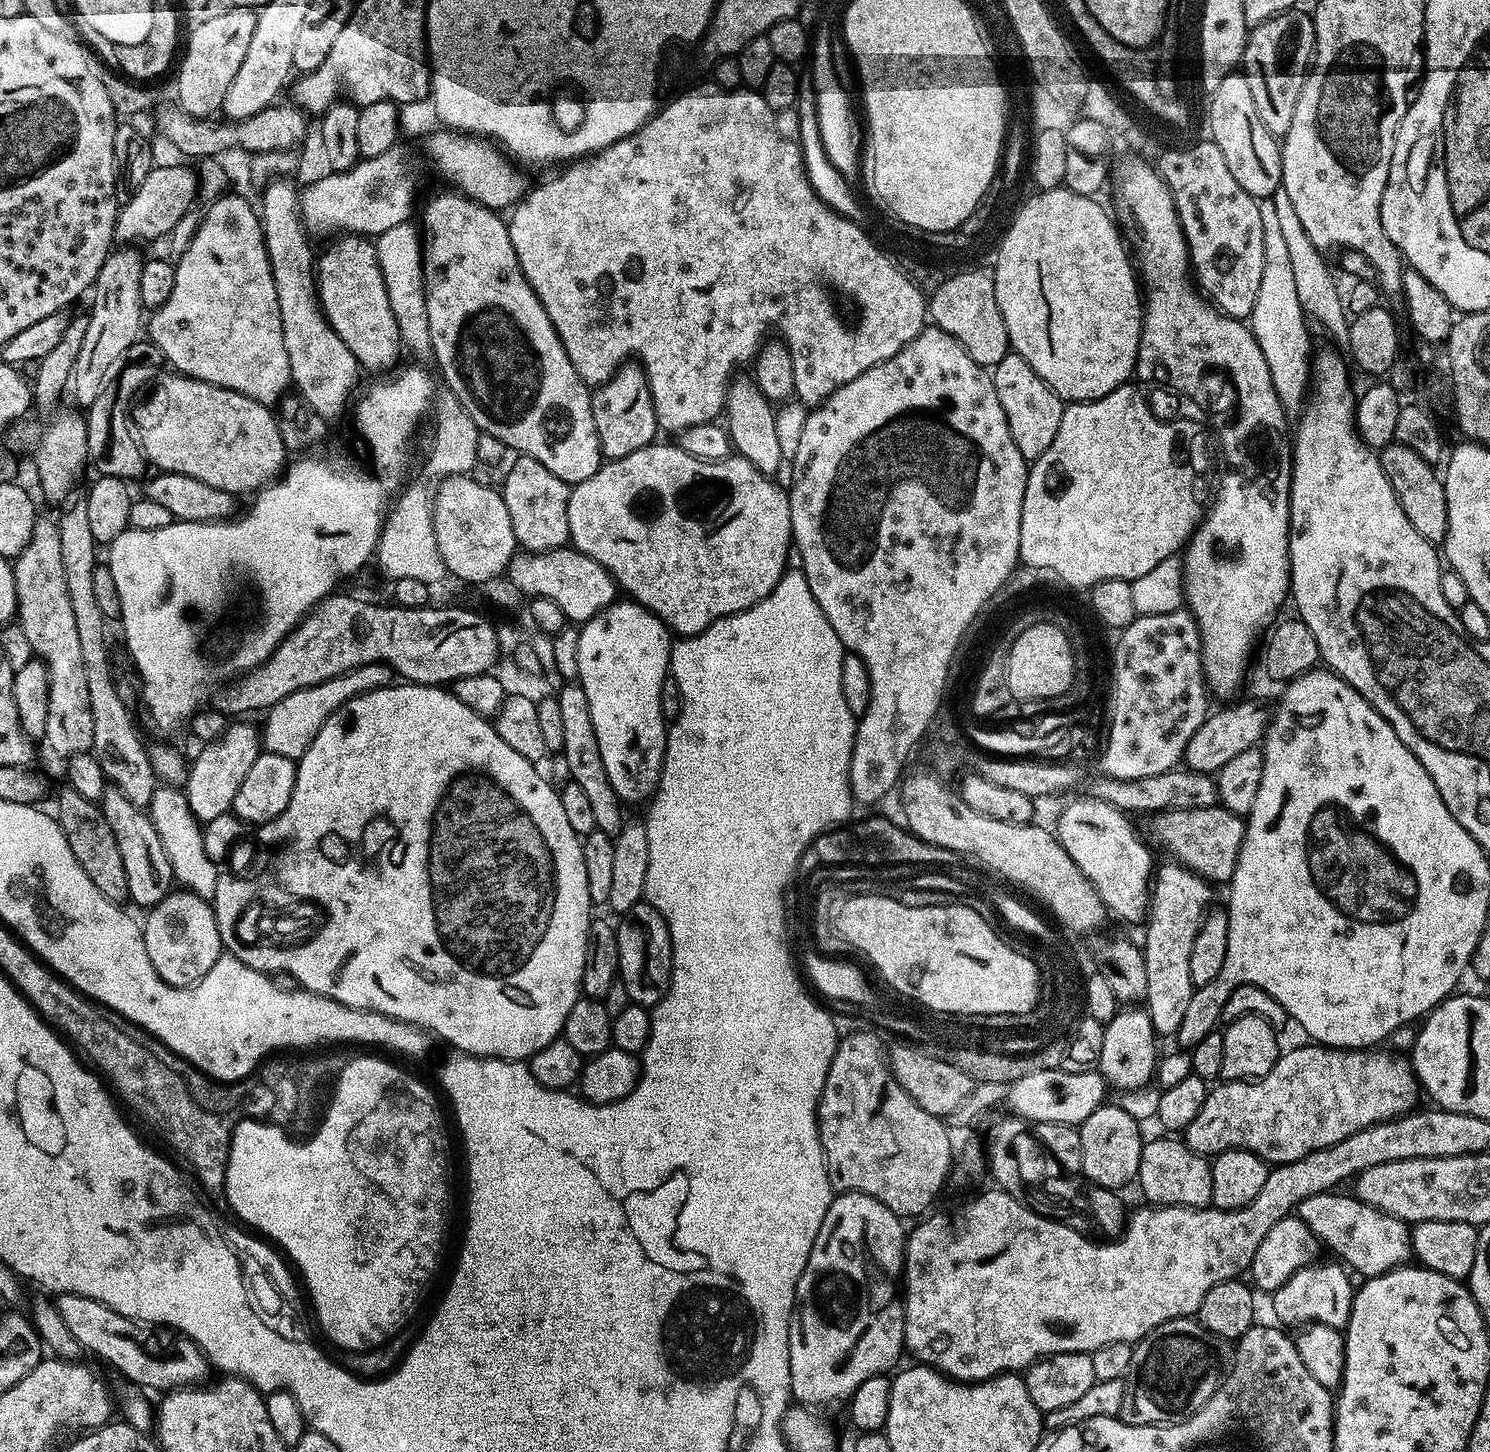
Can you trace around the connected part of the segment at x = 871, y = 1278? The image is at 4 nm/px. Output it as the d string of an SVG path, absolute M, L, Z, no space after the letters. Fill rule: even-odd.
M861 1192L839 1193L833 1199L831 1206L824 1209L824 1217L816 1229L816 1236L810 1241L808 1261L798 1278L796 1305L792 1308L792 1318L786 1324L786 1359L790 1362L792 1400L797 1405L820 1410L823 1404L836 1404L839 1400L847 1401L854 1394L854 1390L858 1386L862 1386L862 1382L866 1382L866 1378L891 1373L901 1363L901 1361L899 1362L900 1355L905 1355L906 1349L904 1347L904 1305L898 1295L898 1285L901 1283L904 1267L906 1228L900 1224L903 1224L901 1217L890 1211L885 1204L874 1199L873 1196L867 1196Z

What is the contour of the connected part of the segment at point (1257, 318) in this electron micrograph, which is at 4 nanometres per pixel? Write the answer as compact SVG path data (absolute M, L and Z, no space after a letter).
M1277 230L1264 231L1262 254L1262 286L1258 286L1258 298L1254 298L1250 327L1266 358L1266 364L1270 366L1270 380L1274 382L1274 390L1284 411L1296 414L1303 409L1310 392L1310 373L1314 363L1312 336L1308 333L1310 324L1302 303L1298 302L1293 266L1284 236Z

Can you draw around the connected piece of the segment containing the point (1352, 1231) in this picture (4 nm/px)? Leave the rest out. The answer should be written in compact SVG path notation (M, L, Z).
M1341 1194L1334 1206L1334 1249L1348 1259L1347 1267L1353 1273L1361 1272L1364 1278L1380 1276L1392 1268L1407 1265L1414 1256L1409 1225L1357 1200L1352 1194Z

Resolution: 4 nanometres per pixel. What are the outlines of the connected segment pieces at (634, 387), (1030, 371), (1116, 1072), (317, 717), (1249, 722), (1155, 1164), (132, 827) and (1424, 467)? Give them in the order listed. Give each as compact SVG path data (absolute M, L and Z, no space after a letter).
M626 362L626 370L616 369L618 378L610 386L599 385L591 393L592 421L600 439L600 455L605 461L626 458L634 450L645 448L657 439L658 425L652 395L648 389L648 378L643 367L636 362Z
M1009 350L991 369L994 390L998 390L998 402L1002 402L1002 410L1006 414L1006 422L1010 426L1010 438L1014 438L1014 446L1026 461L1038 459L1046 450L1050 450L1050 442L1054 442L1054 434L1058 434L1058 425L1062 422L1065 401L1058 393L1022 358L1016 351Z
M1124 1006L1116 1013L1109 1024L1104 1025L1102 1034L1102 1058L1098 1071L1104 1077L1105 1085L1121 1088L1124 1092L1132 1092L1135 1088L1144 1088L1153 1083L1158 1051L1158 1037L1150 1022L1150 1014L1144 1006Z
M371 664L356 668L344 676L330 678L326 682L310 686L306 690L294 690L294 694L286 694L286 698L282 698L282 702L278 702L273 708L267 709L263 717L265 718L264 732L262 728L263 751L282 754L294 761L299 760L326 722L326 718L330 718L330 714L344 707L344 703L355 696L363 696L375 688L389 687L393 680L394 673L391 668L387 668L384 664Z
M1244 700L1241 704L1232 704L1229 708L1222 709L1221 712L1213 711L1204 719L1202 726L1194 730L1194 738L1190 738L1184 751L1183 763L1195 772L1219 772L1222 766L1226 766L1226 762L1230 762L1230 758L1242 754L1242 750L1257 747L1263 741L1268 725L1272 722L1272 714L1273 709L1267 708L1260 700Z
M1180 1138L1148 1140L1142 1150L1138 1185L1152 1206L1207 1208L1212 1202L1212 1166L1209 1157L1190 1150Z
M112 790L104 800L104 808L102 804L102 819L111 830L120 855L120 865L128 887L128 900L136 903L141 910L161 904L173 887L174 879L163 846L145 813L135 808L119 790Z
M1399 442L1389 444L1379 453L1379 458L1386 478L1390 478L1396 497L1400 499L1402 510L1406 510L1406 518L1410 518L1418 534L1433 542L1443 541L1448 532L1448 511L1444 481L1436 472L1437 469L1420 457L1411 446Z

